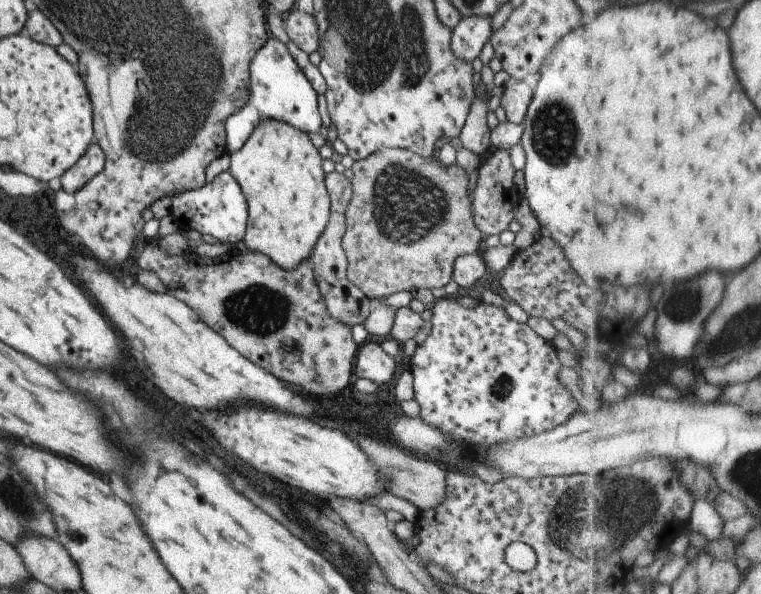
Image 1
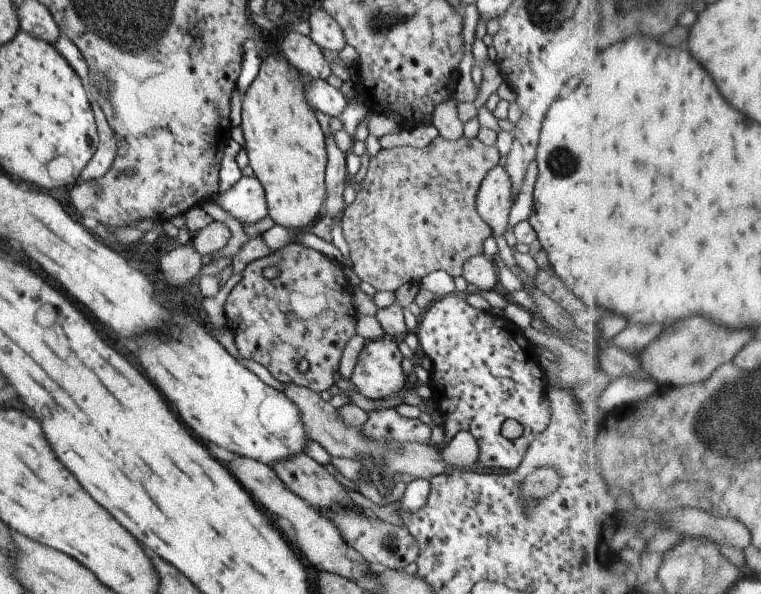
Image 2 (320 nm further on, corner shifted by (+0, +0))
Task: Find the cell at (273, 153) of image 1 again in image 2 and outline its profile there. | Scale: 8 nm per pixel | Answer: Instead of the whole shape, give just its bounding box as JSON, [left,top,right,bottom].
[241,52,327,230]

